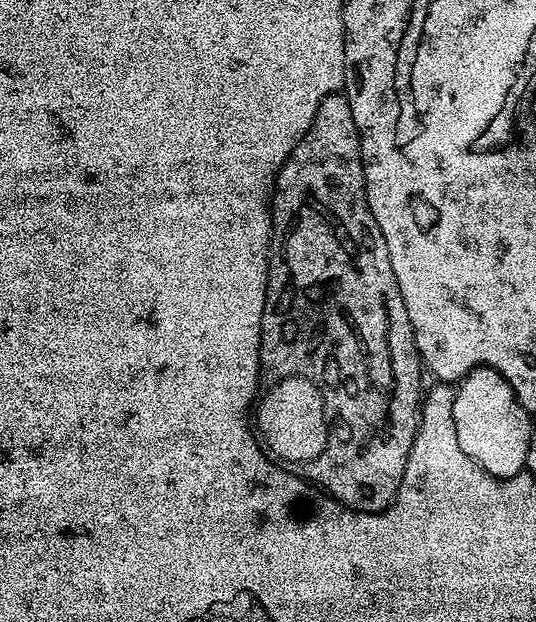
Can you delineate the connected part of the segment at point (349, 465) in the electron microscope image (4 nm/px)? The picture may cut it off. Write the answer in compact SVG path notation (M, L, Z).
M345 94L329 95L324 97L324 101L320 101L320 109L308 133L304 133L296 149L292 149L286 163L278 170L278 178L274 181L270 216L270 280L266 286L266 304L258 354L258 377L264 394L256 403L257 434L270 458L284 470L317 485L333 499L343 503L345 507L351 507L354 511L382 511L393 503L400 489L404 465L408 465L408 453L418 432L420 404L424 398L422 375L424 376L424 364L418 357L412 325L408 321L408 309L404 309L404 297L400 297L400 289L396 285L396 273L392 273L388 245L384 245L380 225L376 225L368 209L362 168L362 146L356 121L352 117L352 105L346 100Z

